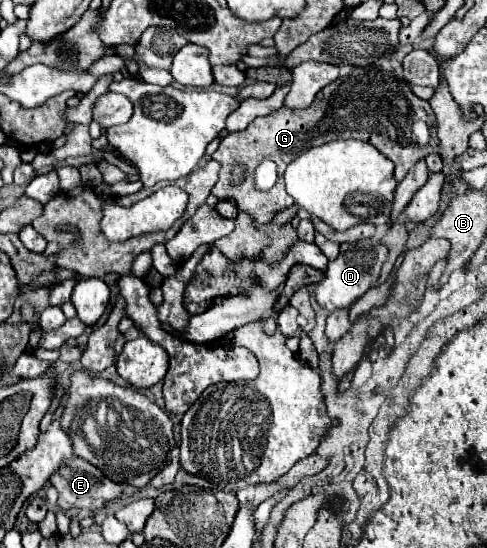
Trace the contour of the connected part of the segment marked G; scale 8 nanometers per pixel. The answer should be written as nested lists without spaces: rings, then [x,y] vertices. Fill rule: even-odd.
[[[373,72],[365,76],[341,76],[331,84],[327,84],[323,92],[319,92],[311,108],[295,110],[295,108],[281,106],[279,110],[263,118],[255,118],[245,130],[227,134],[221,140],[217,152],[213,154],[213,160],[221,164],[221,170],[219,170],[219,180],[213,186],[211,194],[217,200],[235,200],[239,210],[251,214],[259,226],[265,226],[275,218],[277,212],[293,206],[291,196],[285,192],[285,182],[283,182],[285,168],[309,148],[327,144],[331,140],[345,140],[345,138],[371,142],[379,152],[383,152],[395,164],[397,182],[405,178],[407,170],[417,160],[433,152],[439,152],[435,114],[429,102],[419,100],[411,92],[405,80],[397,78],[391,72]],[[263,160],[273,160],[277,164],[277,174],[279,174],[275,186],[267,192],[255,190],[255,168]],[[235,162],[247,168],[247,176],[239,186],[229,184]]]

